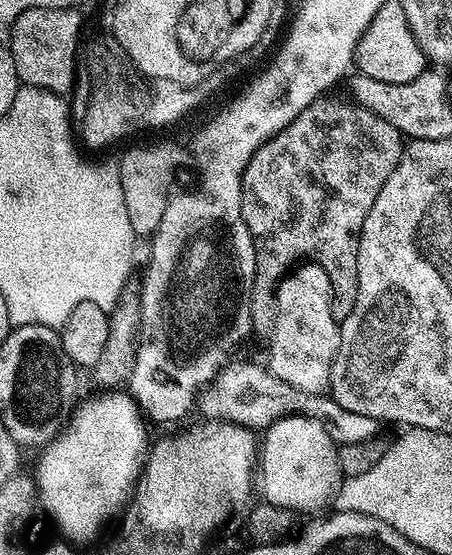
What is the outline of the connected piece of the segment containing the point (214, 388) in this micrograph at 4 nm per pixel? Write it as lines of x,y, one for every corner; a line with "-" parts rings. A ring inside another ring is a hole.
232,360
225,365
223,374
217,375
210,385
206,386
199,395
198,408
202,410
203,417
211,421
225,421
237,423
251,430
266,430
280,418
289,416
299,416
314,419
316,422
322,422
324,431
330,436
336,445
348,445
350,443
366,442
377,435
376,431
380,424
374,417
359,415
356,412
347,411
340,404
333,400
328,394
310,394
305,390
298,389
286,381
279,380
271,370
265,365
254,364
244,360

